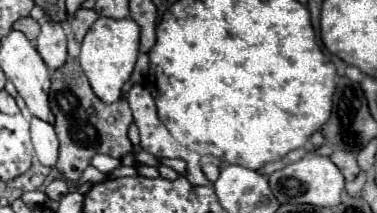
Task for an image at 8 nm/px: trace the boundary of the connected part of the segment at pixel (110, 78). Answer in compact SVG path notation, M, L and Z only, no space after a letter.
M98 17L92 27L88 29L84 41L82 41L82 51L78 57L78 63L88 77L94 93L104 101L104 103L114 103L122 95L122 85L130 79L134 71L134 63L138 57L138 45L140 45L140 27L130 19L108 19L108 17Z

